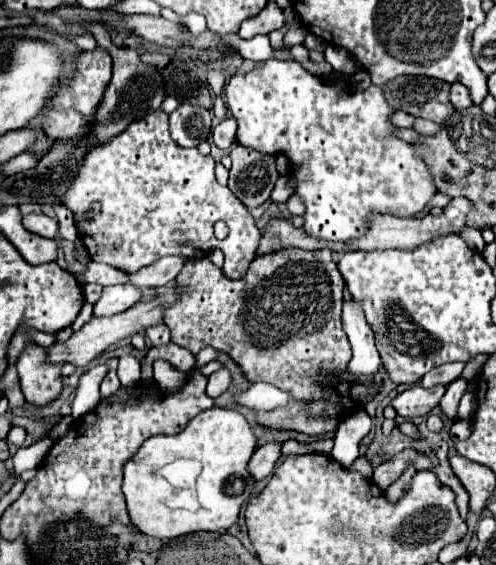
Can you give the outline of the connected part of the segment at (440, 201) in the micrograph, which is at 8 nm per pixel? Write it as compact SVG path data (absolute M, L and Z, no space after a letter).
M437 193L430 201L429 204L425 207L425 210L423 212L419 212L419 214L416 214L415 218L423 218L425 217L432 208L434 207L439 207L439 208L444 208L446 207L451 198L448 196L442 194L442 193Z

